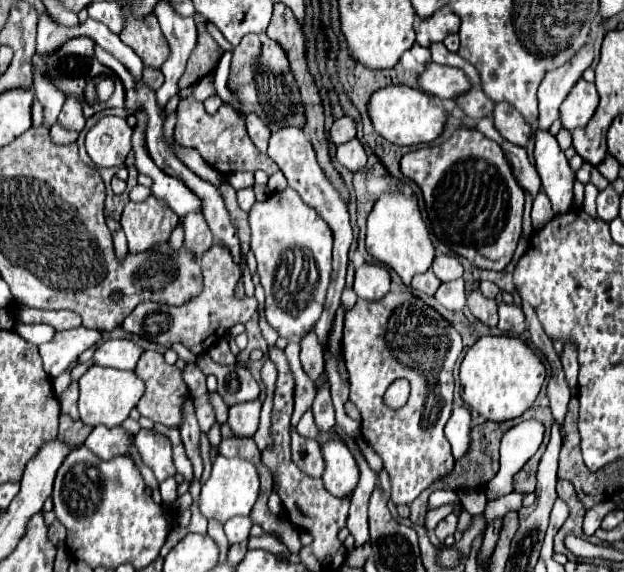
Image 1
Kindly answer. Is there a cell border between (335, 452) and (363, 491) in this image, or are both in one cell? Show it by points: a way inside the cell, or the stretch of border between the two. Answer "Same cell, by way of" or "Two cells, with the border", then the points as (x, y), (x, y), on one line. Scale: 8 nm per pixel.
Two cells, with the border (338, 438), (348, 447), (360, 469), (360, 479), (356, 491), (350, 497)

